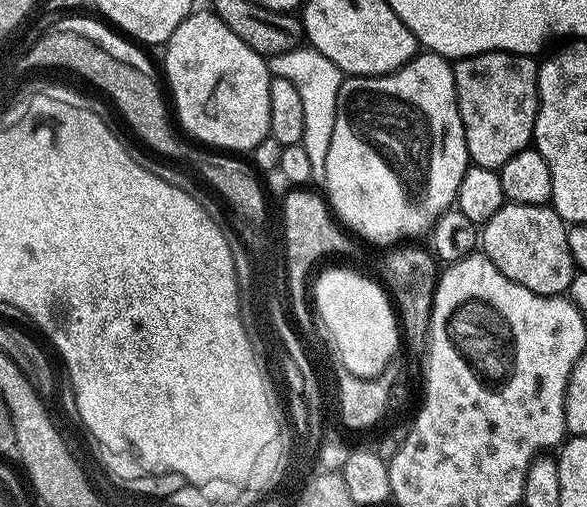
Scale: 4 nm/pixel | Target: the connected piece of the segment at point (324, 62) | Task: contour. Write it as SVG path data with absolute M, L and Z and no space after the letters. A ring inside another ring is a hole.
M293 47L276 52L269 58L268 64L273 76L288 79L288 83L300 91L300 100L304 103L302 144L315 154L325 154L332 143L332 127L336 123L336 95L344 80L342 70L336 68L327 57L320 55L320 51L309 47Z

